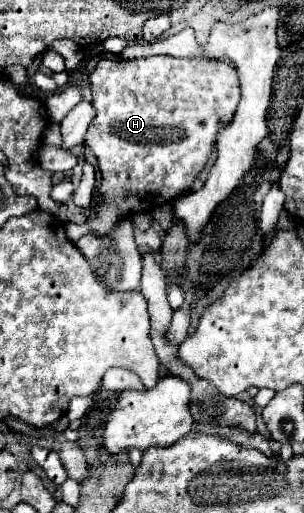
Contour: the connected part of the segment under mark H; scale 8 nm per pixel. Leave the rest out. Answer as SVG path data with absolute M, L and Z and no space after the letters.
M169 55L133 61L101 59L89 75L89 85L97 115L85 133L85 145L99 161L101 185L97 189L95 217L87 219L85 225L67 225L65 231L71 243L89 233L107 237L129 213L153 209L191 191L195 177L207 165L221 127L233 119L241 95L237 71L229 61L177 59Z

